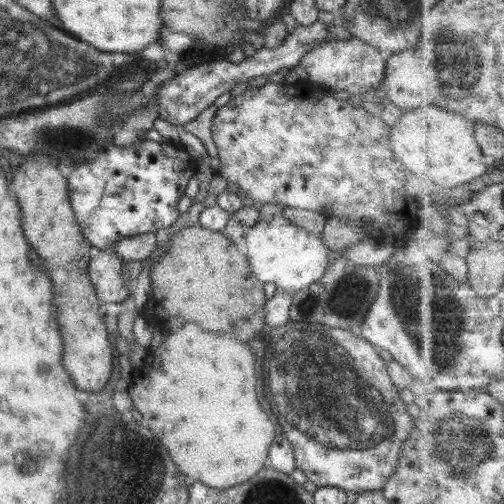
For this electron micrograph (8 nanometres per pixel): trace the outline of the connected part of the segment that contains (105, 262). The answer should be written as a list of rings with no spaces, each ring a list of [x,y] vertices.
[[[115,246],[103,251],[91,247],[89,250],[89,264],[87,277],[93,285],[96,300],[104,302],[123,302],[129,296],[129,287],[121,279],[121,270],[125,266],[115,253]]]

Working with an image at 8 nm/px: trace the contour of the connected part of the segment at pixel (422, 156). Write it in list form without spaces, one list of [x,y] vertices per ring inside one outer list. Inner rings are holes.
[[[422,106],[402,111],[395,124],[389,128],[389,146],[413,175],[431,177],[437,184],[456,194],[463,184],[483,176],[487,170],[495,169],[479,146],[474,123],[461,113],[440,106]]]

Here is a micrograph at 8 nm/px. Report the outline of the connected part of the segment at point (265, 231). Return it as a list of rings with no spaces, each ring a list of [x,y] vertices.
[[[282,215],[269,221],[258,220],[255,225],[245,228],[245,258],[251,268],[251,274],[263,285],[271,283],[275,289],[289,294],[301,289],[307,290],[323,276],[327,268],[329,249],[325,247],[321,232],[311,234],[293,223],[289,223]]]

